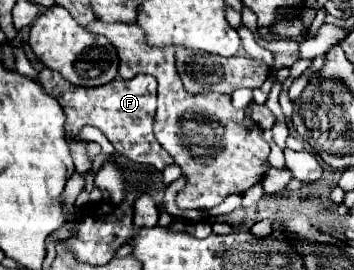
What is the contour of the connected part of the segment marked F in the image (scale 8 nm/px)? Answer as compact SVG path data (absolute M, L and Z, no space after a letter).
M52 69L40 71L40 83L44 85L46 93L52 93L56 101L62 105L66 113L66 135L74 139L70 143L70 151L74 157L76 171L86 175L92 169L92 159L86 155L84 141L80 141L80 129L86 125L92 125L100 129L106 139L114 145L116 153L126 157L130 163L150 171L150 173L162 173L168 165L172 165L172 157L160 149L160 143L156 141L152 133L152 123L154 123L154 111L156 111L156 79L150 75L138 75L130 81L122 81L116 78L112 83L104 87L94 87L94 89L84 89L76 87L70 81L64 81L60 73Z

